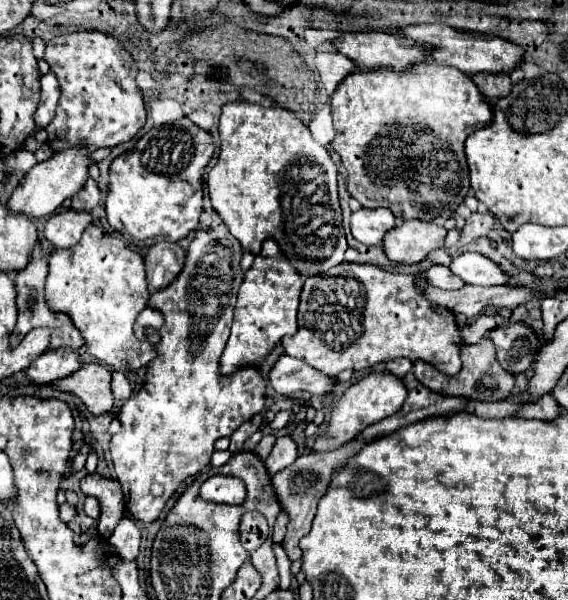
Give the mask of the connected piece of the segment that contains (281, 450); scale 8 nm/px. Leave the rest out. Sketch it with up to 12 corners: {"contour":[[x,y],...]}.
{"contour":[[289,436],[277,438],[265,468],[271,476],[297,458]]}

